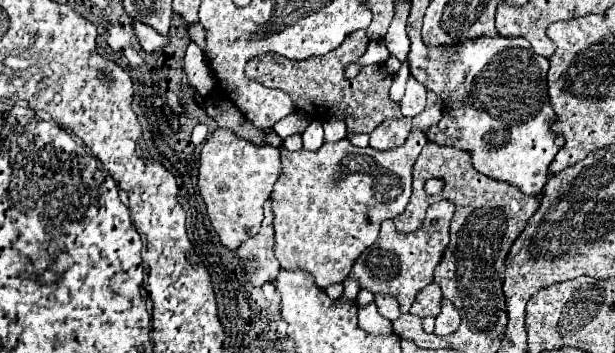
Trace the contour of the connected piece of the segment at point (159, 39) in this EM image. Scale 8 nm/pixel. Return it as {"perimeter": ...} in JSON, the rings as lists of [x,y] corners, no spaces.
{"perimeter":[[[134,22],[134,34],[136,34],[136,38],[140,42],[140,48],[144,52],[156,52],[164,44],[170,42],[168,36],[160,36],[160,34],[156,34],[156,30],[152,30],[150,26],[144,26],[140,22]]]}

